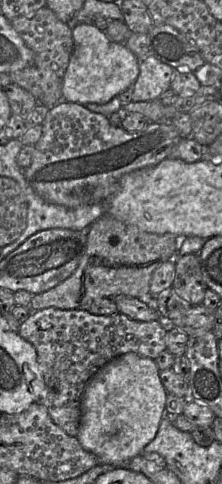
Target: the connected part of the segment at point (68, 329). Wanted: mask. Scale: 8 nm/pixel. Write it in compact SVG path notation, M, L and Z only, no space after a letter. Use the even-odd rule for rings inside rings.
M49 307L31 311L29 317L21 323L18 334L36 349L45 381L44 398L41 403L47 408L48 414L56 425L68 435L76 437L81 414L81 395L92 375L110 360L126 353L133 352L155 360L167 349L167 327L165 322L136 321L119 312L113 315L95 315L86 309L64 310Z

